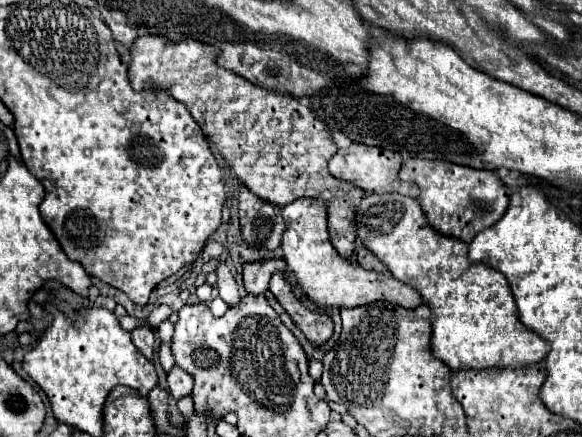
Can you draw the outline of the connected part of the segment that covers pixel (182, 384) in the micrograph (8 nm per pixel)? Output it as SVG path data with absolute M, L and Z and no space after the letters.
M175 366L169 374L167 374L167 384L169 384L169 392L175 400L189 396L193 392L193 378L191 374L187 374L185 370L179 370L179 366Z

